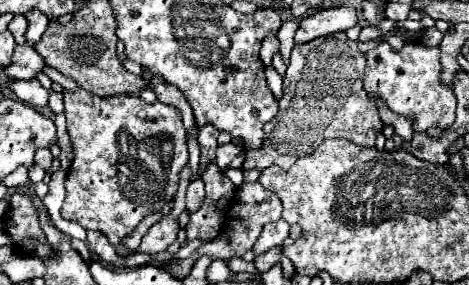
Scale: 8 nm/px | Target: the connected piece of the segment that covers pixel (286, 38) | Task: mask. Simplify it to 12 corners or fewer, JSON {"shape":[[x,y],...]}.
{"shape":[[288,20],[278,30],[280,54],[288,62],[294,48],[296,20]]}

